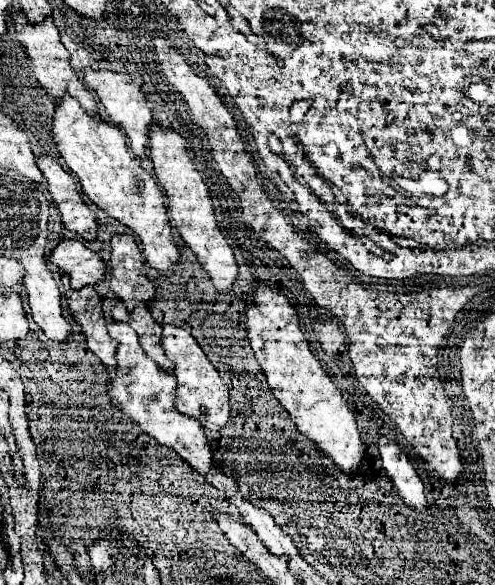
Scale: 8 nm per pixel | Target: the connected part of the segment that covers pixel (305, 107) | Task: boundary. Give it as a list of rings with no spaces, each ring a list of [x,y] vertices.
[[[295,99],[293,101],[293,105],[289,107],[289,119],[291,119],[291,123],[303,123],[303,119],[305,119],[305,115],[309,113],[309,109],[311,109],[311,101],[309,99]]]

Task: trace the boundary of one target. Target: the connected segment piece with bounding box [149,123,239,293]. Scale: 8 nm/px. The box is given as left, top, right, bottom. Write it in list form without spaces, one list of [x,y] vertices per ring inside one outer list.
[[[151,123],[151,127],[149,127],[149,151],[151,151],[155,175],[157,175],[161,187],[165,189],[167,199],[169,199],[169,213],[171,213],[173,225],[179,229],[179,235],[183,237],[185,245],[197,255],[197,261],[201,263],[201,267],[209,273],[215,289],[219,293],[231,291],[231,287],[237,279],[239,267],[235,263],[233,249],[227,245],[223,233],[217,227],[207,185],[203,183],[199,171],[195,169],[195,165],[189,157],[187,141],[179,133],[165,129],[163,125]]]

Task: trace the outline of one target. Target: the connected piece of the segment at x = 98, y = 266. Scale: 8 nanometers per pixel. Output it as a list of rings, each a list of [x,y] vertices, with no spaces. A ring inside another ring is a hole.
[[[79,239],[61,241],[51,253],[51,263],[61,273],[69,275],[73,289],[95,285],[105,277],[103,259],[87,249]]]

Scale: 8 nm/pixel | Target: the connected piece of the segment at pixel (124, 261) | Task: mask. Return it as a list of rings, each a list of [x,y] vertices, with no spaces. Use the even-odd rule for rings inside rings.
[[[131,235],[111,237],[111,259],[107,261],[107,265],[109,287],[129,309],[155,297],[153,283],[149,281],[145,271],[145,259]]]

